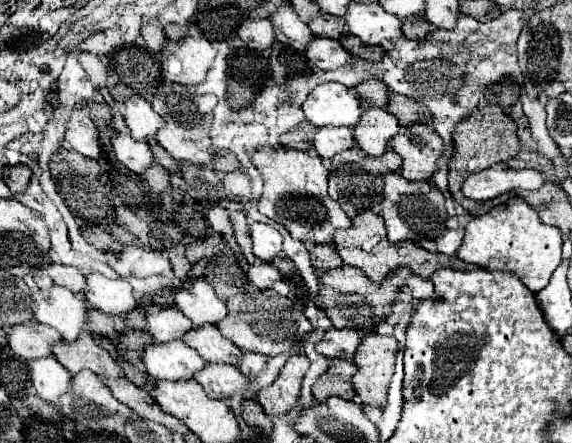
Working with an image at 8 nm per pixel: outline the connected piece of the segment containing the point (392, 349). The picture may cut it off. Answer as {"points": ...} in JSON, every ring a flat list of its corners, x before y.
{"points":[[363,334,363,342,355,354,357,374,353,388,361,402,375,410,387,406,387,386,394,373,398,342,383,342,379,334]]}

